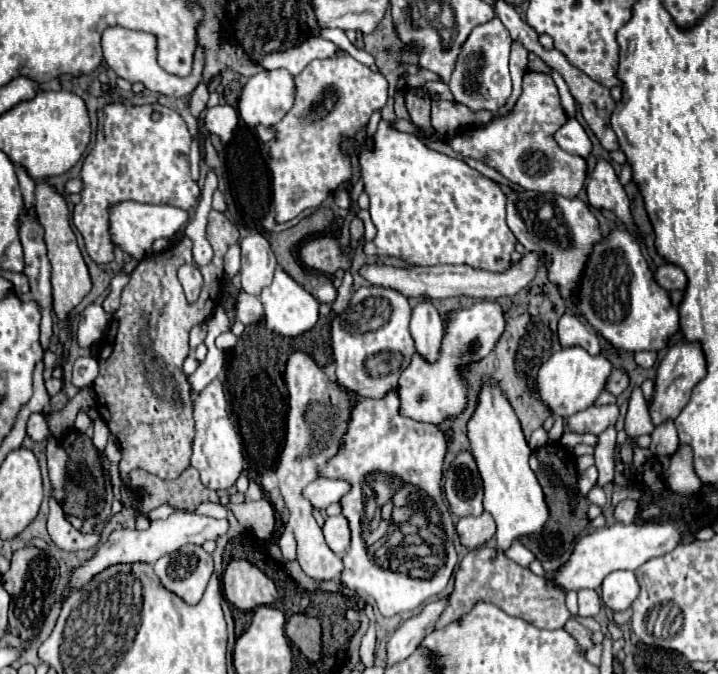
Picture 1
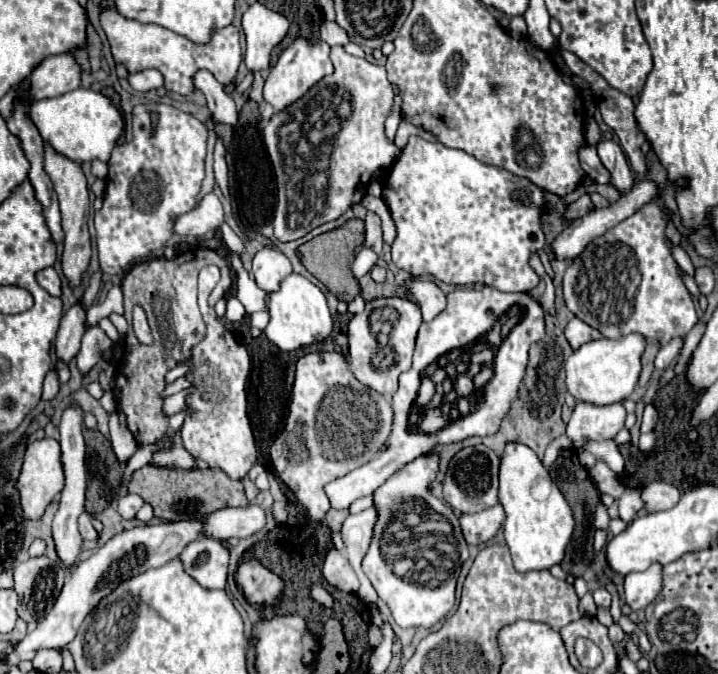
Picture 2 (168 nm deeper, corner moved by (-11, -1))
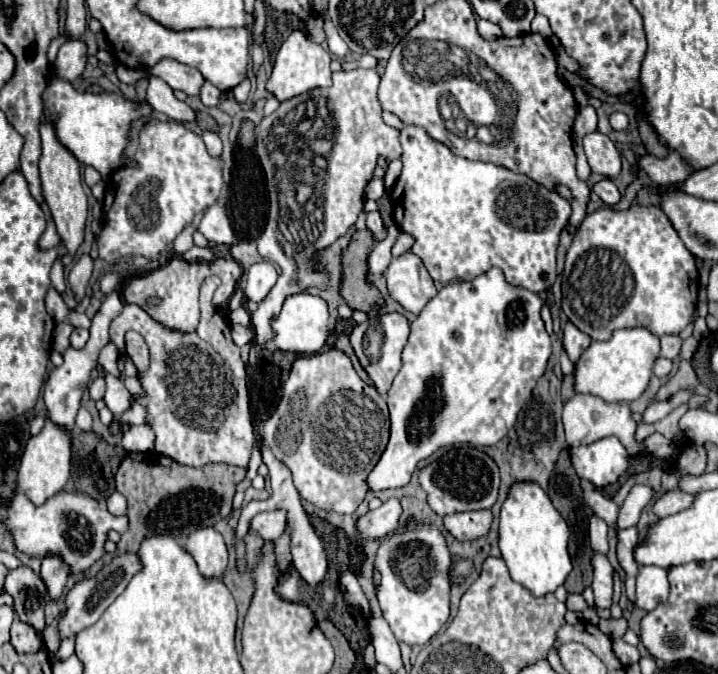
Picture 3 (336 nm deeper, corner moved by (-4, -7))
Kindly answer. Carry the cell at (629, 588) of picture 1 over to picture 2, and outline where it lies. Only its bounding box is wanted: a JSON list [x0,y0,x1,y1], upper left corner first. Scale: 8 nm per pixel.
[623,563,661,609]

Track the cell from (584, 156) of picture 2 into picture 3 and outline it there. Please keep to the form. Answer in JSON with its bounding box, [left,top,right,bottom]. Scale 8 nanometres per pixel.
[594,179,620,205]

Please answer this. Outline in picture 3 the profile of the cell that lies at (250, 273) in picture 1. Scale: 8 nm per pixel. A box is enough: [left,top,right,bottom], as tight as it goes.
[244,261,278,301]

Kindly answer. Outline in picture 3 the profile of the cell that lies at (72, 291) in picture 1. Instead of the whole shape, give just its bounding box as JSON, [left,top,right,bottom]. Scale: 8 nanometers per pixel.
[40,117,86,263]

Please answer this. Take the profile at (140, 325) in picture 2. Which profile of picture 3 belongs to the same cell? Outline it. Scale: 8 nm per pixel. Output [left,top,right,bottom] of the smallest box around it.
[110,277,254,467]

